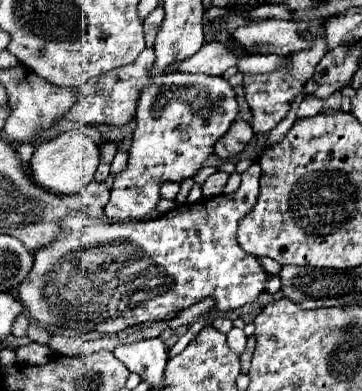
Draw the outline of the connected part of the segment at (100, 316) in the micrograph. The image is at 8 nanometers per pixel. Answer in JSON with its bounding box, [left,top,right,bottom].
[19,164,267,334]

